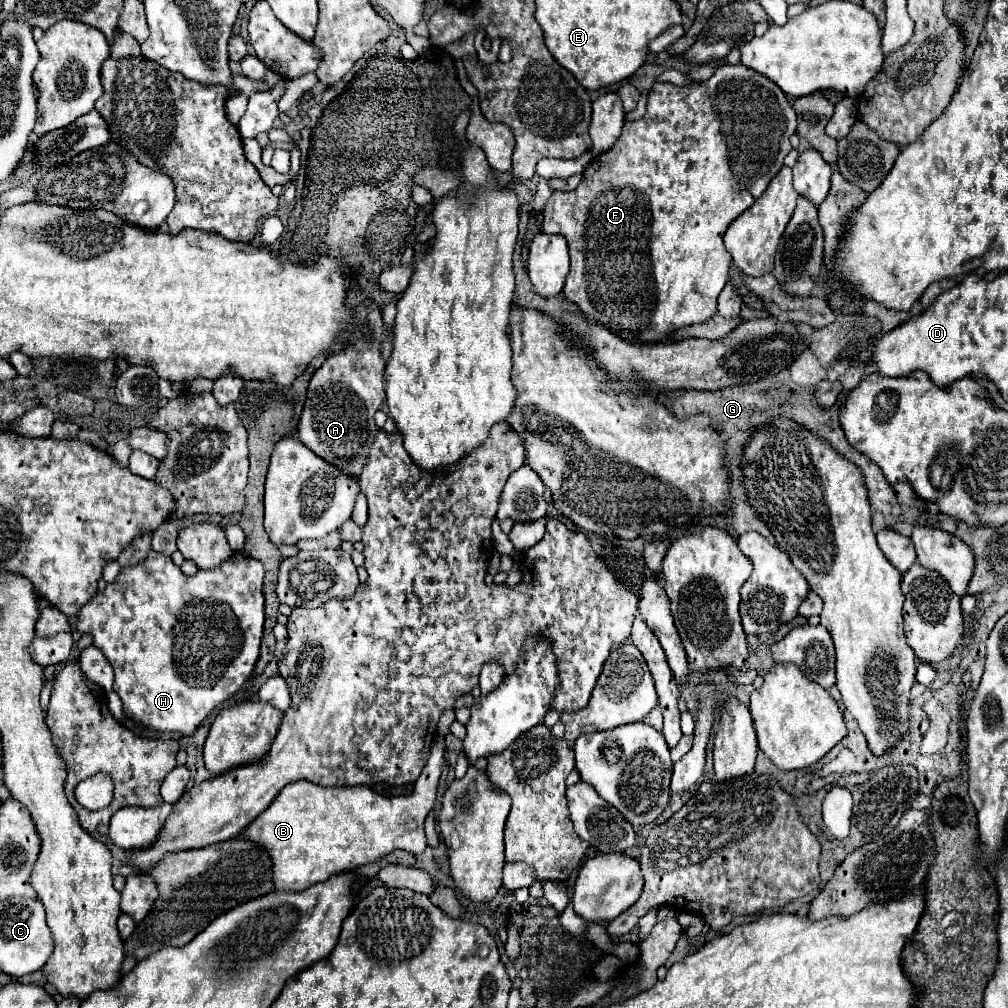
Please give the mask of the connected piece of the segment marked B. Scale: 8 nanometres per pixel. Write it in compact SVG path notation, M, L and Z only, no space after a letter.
M437 738L431 746L429 760L415 782L415 788L409 796L381 796L373 792L369 786L341 786L341 788L325 788L317 786L307 780L297 780L287 784L277 798L271 802L271 806L261 812L243 832L243 840L251 840L253 844L259 844L271 858L273 864L273 884L277 890L305 890L315 882L325 882L329 876L353 870L357 866L375 862L377 858L389 854L391 850L407 850L411 854L421 854L427 848L427 836L423 830L423 822L427 812L435 804L437 796L437 784L441 778L441 766L443 766L443 748L445 740Z

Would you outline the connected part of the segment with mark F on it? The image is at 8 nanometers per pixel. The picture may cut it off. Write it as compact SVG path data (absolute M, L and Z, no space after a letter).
M743 64L717 66L713 76L707 82L687 82L685 86L655 84L649 92L645 116L633 122L625 122L619 142L609 152L591 160L591 164L583 172L583 180L577 186L577 190L571 190L571 192L555 190L543 208L541 232L561 234L567 238L567 244L569 244L571 272L565 280L563 296L569 302L577 304L579 310L589 320L597 320L609 332L615 332L615 336L637 342L637 344L665 342L665 340L671 340L671 336L679 328L685 328L691 324L703 324L711 320L711 316L717 314L717 296L727 284L729 268L731 268L731 254L723 246L723 234L727 226L765 192L771 178L781 170L783 158L791 150L789 136L795 132L795 128L797 128L797 118L795 118L795 110L787 94L775 82L771 82L763 74L757 74L755 70Z

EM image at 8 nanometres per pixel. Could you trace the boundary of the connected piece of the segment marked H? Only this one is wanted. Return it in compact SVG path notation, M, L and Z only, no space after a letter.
M149 550L147 558L131 568L125 568L119 572L119 576L115 578L115 582L109 582L107 588L103 592L97 592L97 596L93 596L93 600L87 602L87 606L83 606L83 610L79 610L77 614L77 632L79 634L89 634L93 638L93 646L99 648L105 658L111 662L113 670L115 670L115 686L113 690L119 694L121 702L123 702L123 710L125 714L147 726L153 730L161 730L161 732L179 732L183 736L191 736L197 726L223 702L227 700L231 694L235 694L253 674L255 662L259 658L259 646L261 646L261 634L263 634L263 622L265 622L265 614L263 614L263 564L255 558L245 556L243 552L237 552L233 556L229 556L223 564L219 564L219 568L211 568L211 570L199 570L195 576L187 576L181 572L179 566L173 564L171 556L165 556L161 552Z

